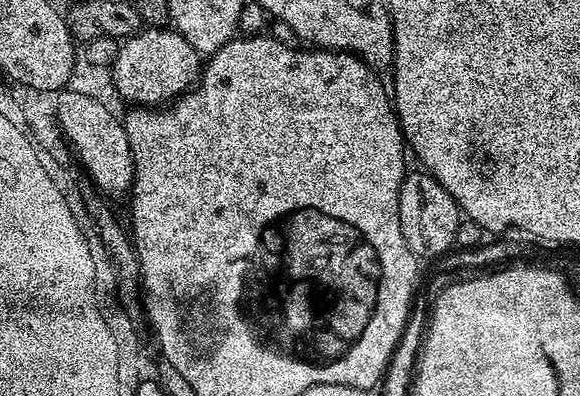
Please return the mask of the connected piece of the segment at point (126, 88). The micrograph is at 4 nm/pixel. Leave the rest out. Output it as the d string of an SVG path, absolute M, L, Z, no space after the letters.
M142 28L138 30L137 33L132 34L130 38L124 39L124 41L122 41L120 45L118 45L117 58L113 61L111 73L113 73L113 86L115 89L117 89L117 94L119 97L126 98L127 101L133 102L129 104L136 104L138 107L141 108L153 108L156 107L158 104L165 104L168 103L170 100L176 100L180 98L186 90L196 86L200 79L202 69L202 55L197 54L195 52L195 48L191 48L191 44L187 44L187 40L183 40L183 36L177 33L176 30L172 28Z

